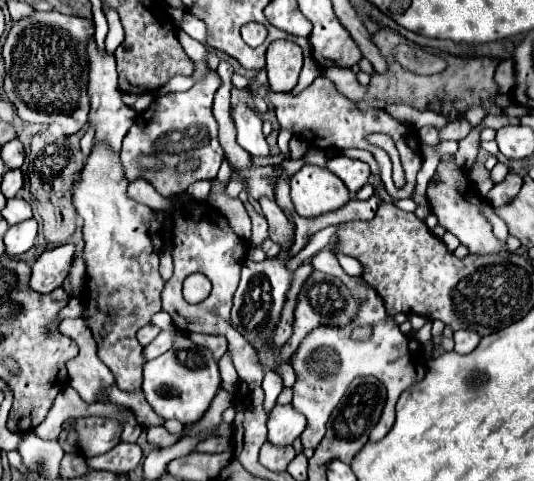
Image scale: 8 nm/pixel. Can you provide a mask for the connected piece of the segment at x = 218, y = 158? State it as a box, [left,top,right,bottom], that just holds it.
[120,72,224,198]

